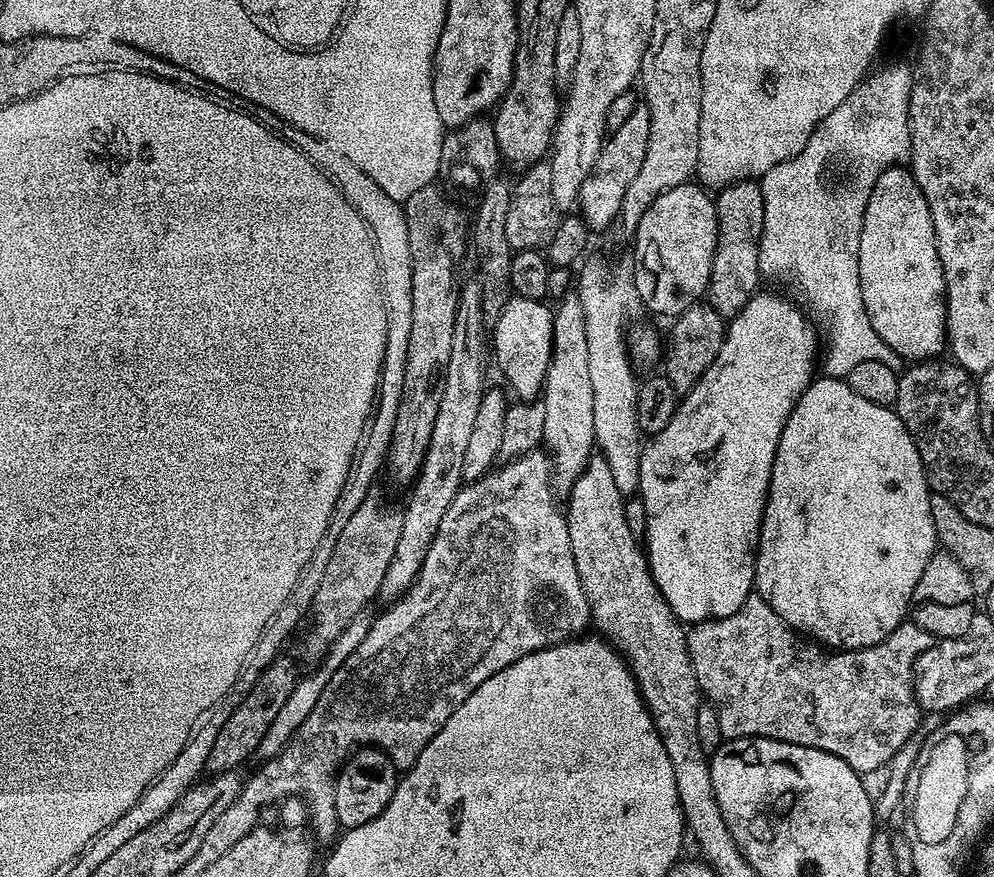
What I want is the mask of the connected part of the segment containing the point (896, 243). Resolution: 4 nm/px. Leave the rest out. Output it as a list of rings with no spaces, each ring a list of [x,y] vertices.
[[[897,166],[886,169],[881,176],[875,177],[872,182],[872,193],[868,199],[868,205],[864,207],[864,225],[860,235],[860,261],[858,262],[858,274],[860,275],[860,289],[862,290],[862,302],[866,306],[866,314],[870,318],[870,326],[878,333],[878,338],[890,346],[901,356],[905,362],[919,362],[921,360],[930,360],[941,355],[940,351],[946,348],[946,306],[944,305],[944,293],[946,285],[944,283],[944,271],[942,262],[938,258],[936,249],[936,239],[934,238],[934,226],[932,225],[932,215],[930,206],[918,186],[918,182],[912,177],[911,171],[907,167]]]

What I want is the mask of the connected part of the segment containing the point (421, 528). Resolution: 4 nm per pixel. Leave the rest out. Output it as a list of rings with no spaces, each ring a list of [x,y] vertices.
[[[419,474],[416,475],[411,487],[412,497],[408,500],[408,506],[404,510],[404,521],[400,524],[400,533],[397,536],[395,533],[394,536],[394,547],[391,549],[386,576],[382,580],[378,595],[380,600],[399,600],[416,580],[416,575],[426,558],[426,550],[436,533],[438,522],[442,522],[442,514],[450,510],[450,502],[454,502],[461,487],[458,478],[421,478]]]

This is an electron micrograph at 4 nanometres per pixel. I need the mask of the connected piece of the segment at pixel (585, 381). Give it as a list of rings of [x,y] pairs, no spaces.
[[[576,294],[561,299],[552,314],[552,361],[544,379],[542,403],[546,406],[544,444],[554,457],[554,484],[567,494],[596,448],[594,390],[590,387],[590,358],[586,354],[586,314]]]

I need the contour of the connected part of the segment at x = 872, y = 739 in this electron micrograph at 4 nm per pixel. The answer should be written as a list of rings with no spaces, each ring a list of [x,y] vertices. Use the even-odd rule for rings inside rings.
[[[755,594],[748,596],[746,602],[732,616],[727,616],[721,620],[705,620],[702,624],[697,624],[687,633],[688,649],[690,650],[690,662],[694,666],[694,674],[698,678],[698,686],[701,693],[715,706],[720,714],[720,725],[725,740],[737,740],[743,736],[761,736],[771,740],[781,740],[790,742],[798,746],[810,746],[818,750],[826,750],[838,758],[842,758],[852,769],[858,773],[878,770],[891,765],[891,760],[900,752],[900,747],[911,738],[916,732],[916,727],[920,724],[922,709],[916,700],[916,691],[912,685],[912,671],[916,665],[916,660],[934,643],[934,638],[922,626],[905,622],[896,627],[888,637],[882,642],[878,642],[869,648],[858,648],[855,650],[832,650],[825,651],[817,641],[805,638],[795,628],[789,626],[786,621],[765,602],[761,596]]]

